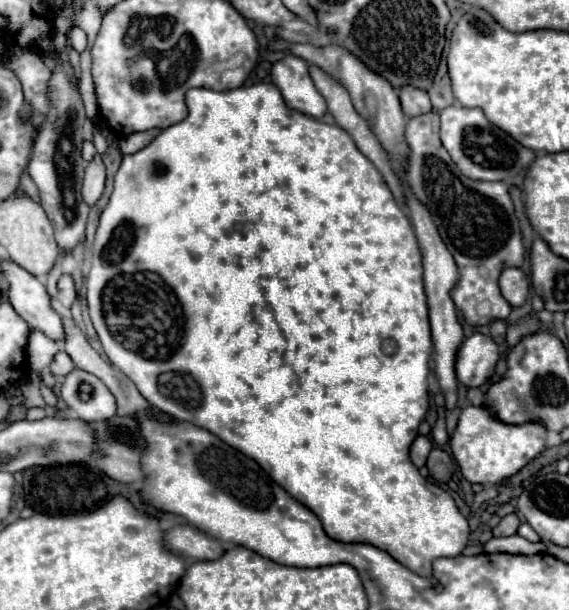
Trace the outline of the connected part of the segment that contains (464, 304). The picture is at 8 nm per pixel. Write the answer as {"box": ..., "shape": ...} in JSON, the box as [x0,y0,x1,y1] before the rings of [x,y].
{"box":[404,112,524,326],"shape":[[[436,112],[410,118],[410,122],[406,126],[406,142],[410,146],[410,160],[408,160],[408,170],[404,174],[404,180],[406,180],[408,188],[414,192],[414,196],[418,196],[418,200],[422,200],[422,204],[426,204],[426,208],[434,216],[438,232],[458,264],[460,280],[458,280],[456,288],[452,290],[452,300],[454,300],[456,308],[474,326],[488,324],[492,320],[504,320],[504,318],[508,318],[512,308],[500,294],[498,276],[508,266],[520,268],[524,264],[524,246],[522,246],[520,226],[514,216],[514,206],[512,206],[512,200],[508,194],[508,184],[470,180],[470,178],[462,176],[458,172],[456,164],[452,162],[450,154],[442,148],[438,130],[440,130],[440,118]]]}

